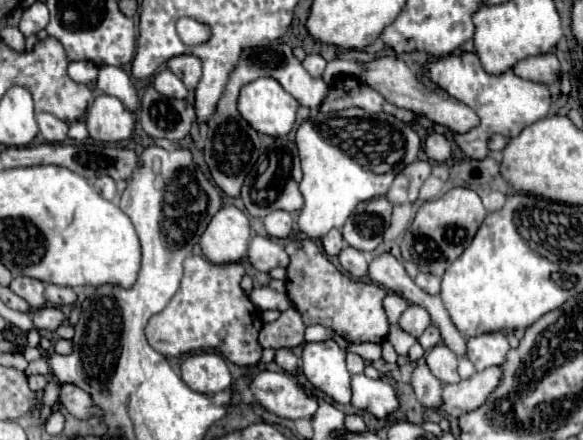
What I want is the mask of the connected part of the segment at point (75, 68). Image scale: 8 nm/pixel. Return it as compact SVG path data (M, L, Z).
M73 62L69 66L69 76L75 80L75 82L81 82L81 84L89 84L89 82L95 82L99 74L99 68L93 64L93 62Z

